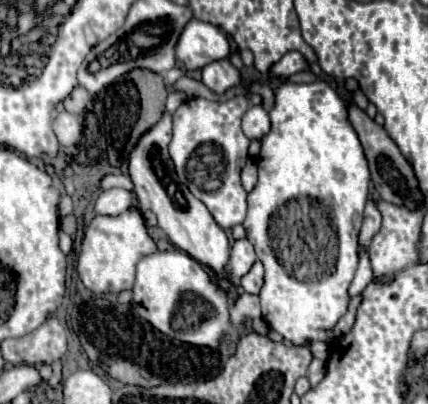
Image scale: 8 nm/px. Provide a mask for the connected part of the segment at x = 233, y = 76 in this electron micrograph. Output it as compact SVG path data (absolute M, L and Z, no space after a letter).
M228 58L210 62L200 72L202 72L202 84L208 86L216 94L224 94L228 88L234 88L242 82L240 72L232 66Z

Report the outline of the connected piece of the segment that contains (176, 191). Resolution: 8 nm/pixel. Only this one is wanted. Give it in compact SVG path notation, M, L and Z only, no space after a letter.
M164 112L162 120L156 122L142 138L138 140L138 146L130 152L128 158L128 174L134 184L134 192L140 204L140 210L150 210L158 218L158 226L168 234L170 242L190 254L194 260L210 266L216 270L216 274L224 272L224 266L228 262L230 254L230 242L226 232L214 222L208 208L190 194L190 190L180 182L174 164L168 154L172 134L172 118Z

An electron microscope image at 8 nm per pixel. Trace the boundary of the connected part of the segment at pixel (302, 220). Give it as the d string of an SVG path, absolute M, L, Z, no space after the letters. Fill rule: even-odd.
M316 80L312 84L292 84L292 82L284 82L278 86L278 92L276 92L276 104L274 108L270 110L270 120L272 120L272 130L260 140L262 144L262 150L260 150L260 156L256 160L258 164L258 184L254 186L254 190L248 194L248 214L246 214L246 220L244 220L244 228L246 228L246 234L248 238L254 242L254 248L256 248L256 256L262 260L264 264L264 284L260 288L260 304L262 304L262 316L266 320L266 324L276 330L278 334L284 336L284 340L290 340L292 344L304 344L306 340L316 340L318 338L318 332L320 330L328 330L328 328L334 328L336 322L346 314L346 308L348 308L348 286L354 278L354 272L356 272L356 266L358 266L358 232L360 232L360 226L362 226L362 212L364 212L364 206L366 206L366 200L368 200L368 194L370 194L370 172L368 172L368 166L366 166L366 156L364 156L364 150L358 142L358 136L354 134L354 128L350 126L348 122L348 112L346 112L346 104L344 100L324 82L324 80ZM298 196L310 196L310 198L316 198L320 202L326 204L326 198L328 198L328 204L332 208L326 206L320 206L318 202L314 204L304 204L304 202L292 202L292 204L286 204L288 200L292 198L298 198ZM286 204L286 210L284 210L284 218L282 218L282 226L278 230L274 230L274 234L268 234L268 222L270 222L270 214L278 208Z

